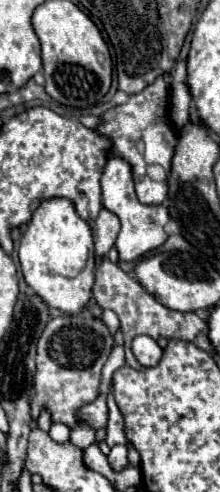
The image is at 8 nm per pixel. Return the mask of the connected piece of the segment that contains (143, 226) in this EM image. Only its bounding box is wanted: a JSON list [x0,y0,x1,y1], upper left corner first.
[102,157,168,261]

